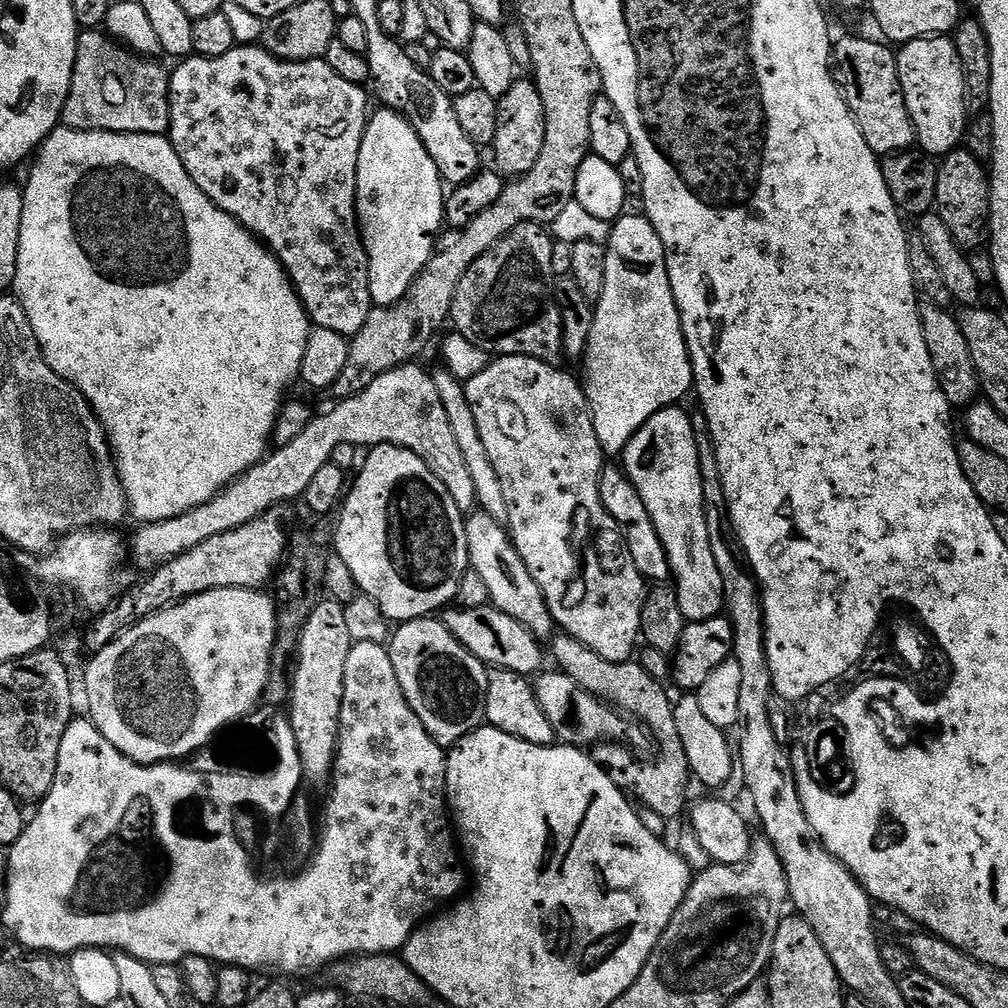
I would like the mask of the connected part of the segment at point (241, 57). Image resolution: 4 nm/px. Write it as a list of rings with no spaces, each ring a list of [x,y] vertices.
[[[237,46],[230,50],[230,54],[222,54],[222,58],[217,60],[207,60],[204,56],[193,54],[181,59],[177,64],[180,65],[176,69],[173,67],[168,77],[170,126],[166,135],[171,140],[178,158],[182,158],[186,174],[194,178],[202,194],[209,196],[223,212],[235,218],[245,230],[267,246],[269,252],[276,255],[276,259],[280,261],[289,280],[292,281],[293,288],[299,294],[302,306],[308,311],[309,321],[315,327],[334,330],[349,338],[357,336],[362,326],[366,326],[366,318],[374,307],[368,285],[368,255],[364,249],[364,242],[360,239],[360,222],[356,219],[358,150],[362,150],[362,138],[370,119],[369,93],[359,84],[346,82],[346,78],[338,78],[338,74],[334,74],[334,70],[330,70],[330,66],[322,58],[294,64],[278,59],[263,46]]]

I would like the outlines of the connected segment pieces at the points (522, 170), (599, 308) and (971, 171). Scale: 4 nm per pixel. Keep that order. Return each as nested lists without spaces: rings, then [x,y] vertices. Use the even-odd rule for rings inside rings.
[[[517,78],[514,86],[498,101],[498,134],[490,145],[496,151],[495,171],[505,178],[519,178],[534,170],[534,162],[542,154],[546,142],[546,110],[542,110],[542,94],[528,78]]]
[[[624,214],[612,224],[612,232],[608,236],[608,243],[604,249],[606,254],[606,286],[602,290],[599,300],[595,301],[594,311],[592,313],[592,329],[590,330],[590,342],[588,351],[582,357],[584,364],[584,376],[586,381],[586,395],[588,397],[588,411],[592,413],[594,422],[594,434],[598,434],[598,442],[603,450],[605,457],[619,457],[624,448],[634,438],[634,434],[644,425],[645,422],[654,414],[661,412],[663,408],[671,408],[681,403],[687,392],[693,391],[692,382],[692,359],[688,357],[688,347],[684,341],[684,331],[680,325],[680,315],[678,306],[674,302],[674,294],[670,290],[670,278],[666,270],[666,254],[664,253],[664,243],[662,238],[658,238],[658,230],[649,222],[647,215],[630,216]]]
[[[967,150],[948,153],[939,161],[937,167],[937,186],[935,211],[946,222],[954,242],[959,248],[976,250],[985,243],[986,233],[992,219],[992,189],[990,172],[974,154]]]

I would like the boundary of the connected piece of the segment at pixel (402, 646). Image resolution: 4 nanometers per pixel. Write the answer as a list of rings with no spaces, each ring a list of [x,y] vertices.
[[[439,619],[405,620],[397,628],[400,629],[391,633],[387,650],[390,662],[394,662],[394,674],[398,674],[398,686],[402,686],[406,702],[430,735],[441,746],[454,745],[485,723],[489,669],[478,658],[474,658],[474,654],[465,650],[458,638],[454,638],[454,634],[450,634],[450,630],[446,630],[446,626]]]

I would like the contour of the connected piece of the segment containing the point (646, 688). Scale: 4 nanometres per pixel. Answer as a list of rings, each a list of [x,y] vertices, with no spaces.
[[[553,635],[550,640],[551,644],[550,656],[551,659],[552,656],[556,659],[555,667],[559,671],[564,672],[570,678],[574,678],[574,682],[578,682],[578,686],[582,686],[590,694],[594,694],[594,698],[598,698],[609,708],[642,722],[643,727],[650,733],[654,744],[660,747],[660,753],[657,754],[656,760],[635,760],[632,757],[635,755],[623,743],[601,742],[591,749],[590,755],[593,762],[602,766],[602,770],[610,778],[610,782],[614,782],[614,786],[618,786],[621,792],[632,798],[637,796],[640,799],[639,803],[645,808],[654,810],[654,814],[662,814],[662,818],[666,818],[670,822],[675,821],[675,816],[680,816],[683,812],[685,815],[686,805],[689,803],[688,780],[690,784],[690,773],[688,771],[688,759],[686,758],[686,750],[682,750],[682,738],[678,738],[678,726],[674,722],[674,700],[673,697],[668,697],[668,692],[664,689],[665,685],[652,678],[638,662],[626,664],[610,662],[607,658],[602,658],[602,654],[594,654],[594,650],[582,646],[582,642],[578,642],[572,636]]]

